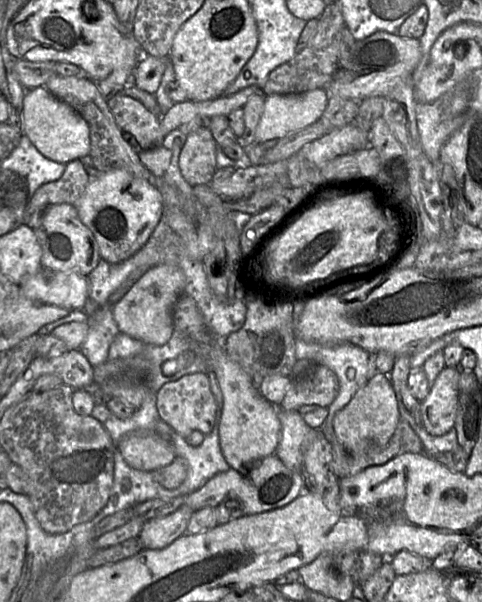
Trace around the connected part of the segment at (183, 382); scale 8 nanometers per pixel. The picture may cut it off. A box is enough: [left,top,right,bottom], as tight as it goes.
[156,373,216,438]

